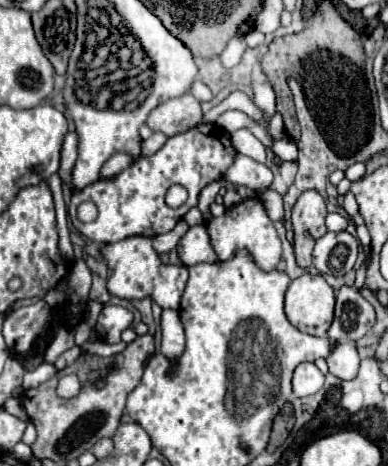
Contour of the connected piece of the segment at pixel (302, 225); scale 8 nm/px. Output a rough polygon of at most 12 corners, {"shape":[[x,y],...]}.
{"shape":[[317,191],[291,211],[295,257],[307,269],[315,239],[327,233],[327,207]]}

